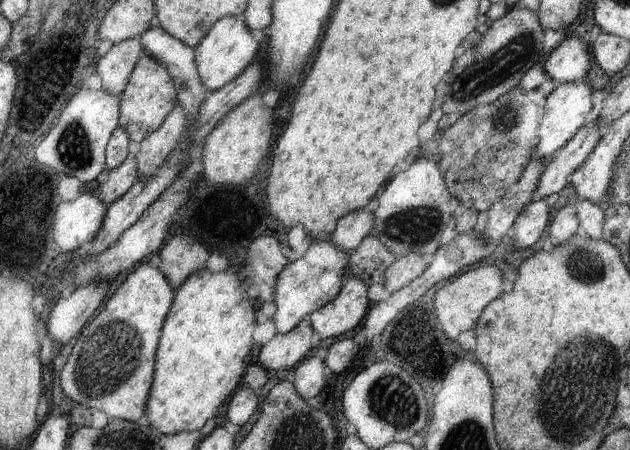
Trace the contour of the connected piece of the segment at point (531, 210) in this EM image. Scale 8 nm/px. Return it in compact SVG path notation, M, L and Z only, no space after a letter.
M549 197L534 198L525 206L514 222L513 246L515 248L533 246L541 238L545 226L549 224L549 208L551 208Z

